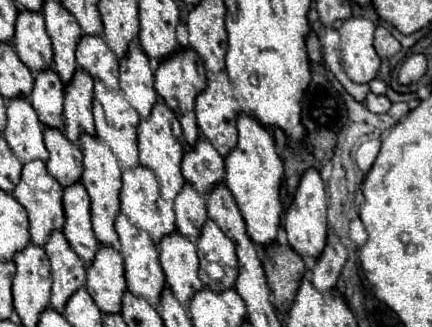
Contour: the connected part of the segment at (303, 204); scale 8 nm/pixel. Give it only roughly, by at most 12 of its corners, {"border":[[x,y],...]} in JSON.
{"border":[[304,171],[284,215],[288,243],[320,255],[328,237],[326,185]]}

